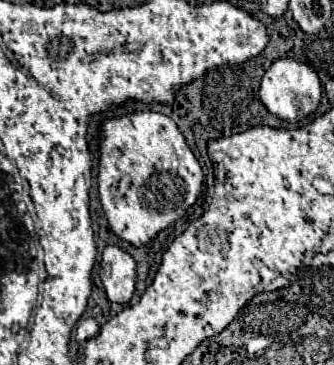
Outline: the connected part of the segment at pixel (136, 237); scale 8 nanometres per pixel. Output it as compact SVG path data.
M134 111L110 119L102 125L98 191L108 225L122 241L128 241L134 247L148 245L150 239L154 239L162 229L180 219L186 213L186 209L190 209L196 203L202 191L202 183L202 167L194 157L192 149L188 147L184 135L180 133L178 125L170 117L160 115L156 111Z

